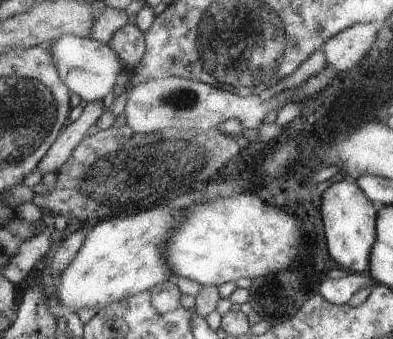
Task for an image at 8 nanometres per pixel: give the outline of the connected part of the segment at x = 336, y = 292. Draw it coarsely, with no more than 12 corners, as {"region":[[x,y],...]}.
{"region":[[348,273],[324,279],[318,292],[334,306],[346,305],[354,292],[373,287],[369,274]]}

